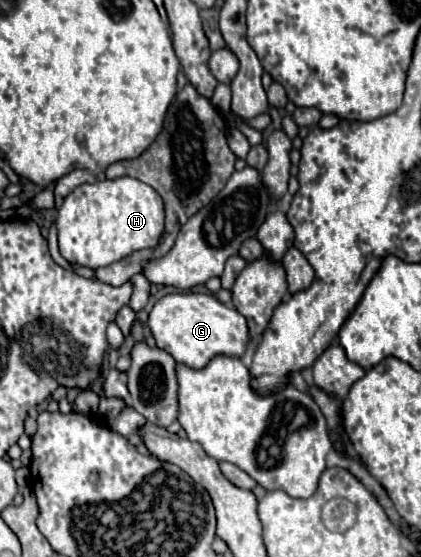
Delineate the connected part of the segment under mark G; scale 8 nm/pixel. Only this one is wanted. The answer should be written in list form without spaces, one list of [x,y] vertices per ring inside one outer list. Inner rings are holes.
[[[171,293],[161,297],[149,313],[147,327],[159,349],[193,369],[203,369],[215,355],[243,357],[249,345],[245,317],[207,293]]]

